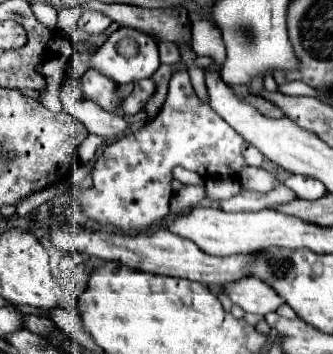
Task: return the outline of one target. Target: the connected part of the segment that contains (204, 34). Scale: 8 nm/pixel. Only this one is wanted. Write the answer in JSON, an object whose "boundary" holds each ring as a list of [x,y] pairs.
{"boundary":[[[192,21],[192,51],[196,55],[226,55],[222,33],[210,21]]]}

